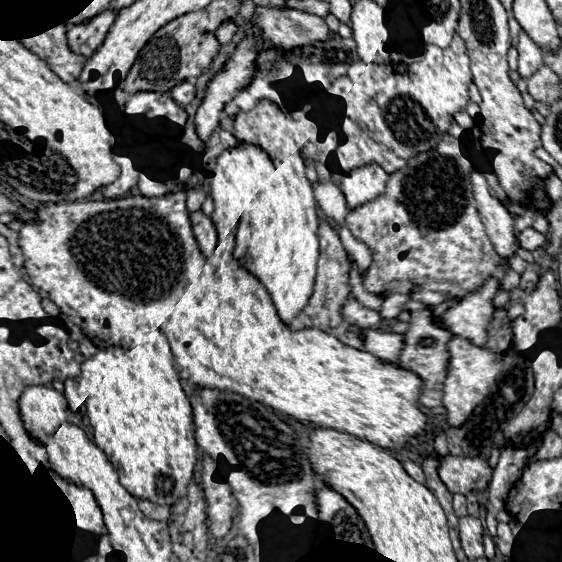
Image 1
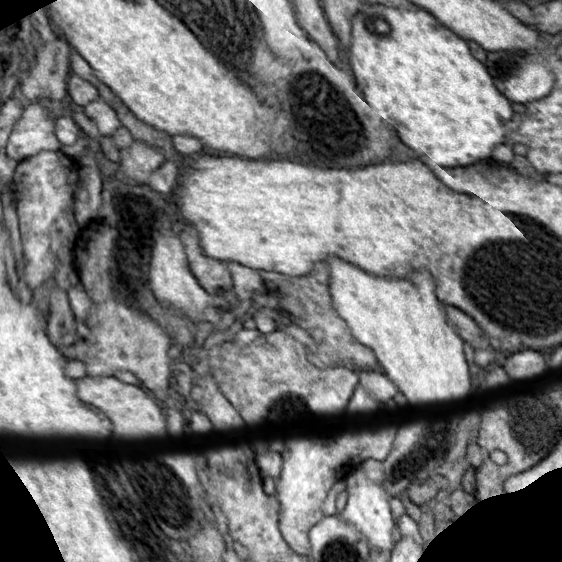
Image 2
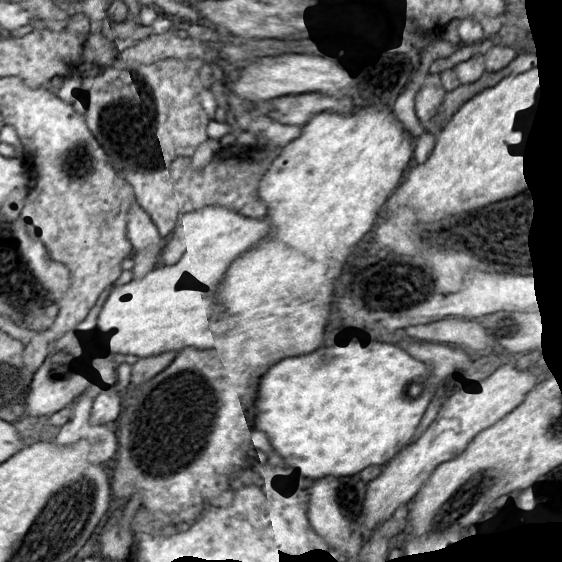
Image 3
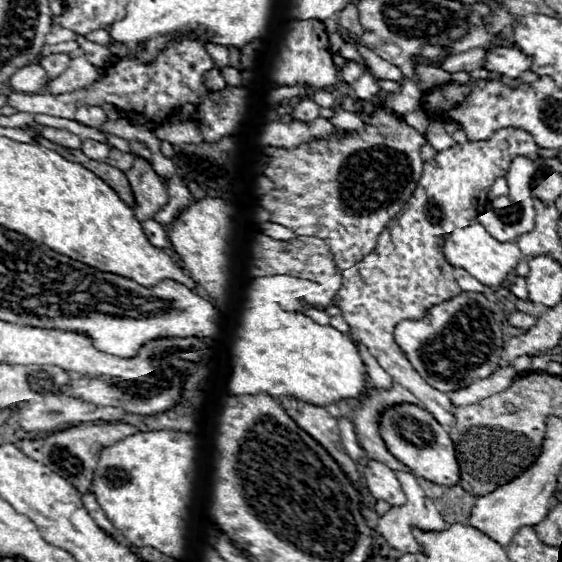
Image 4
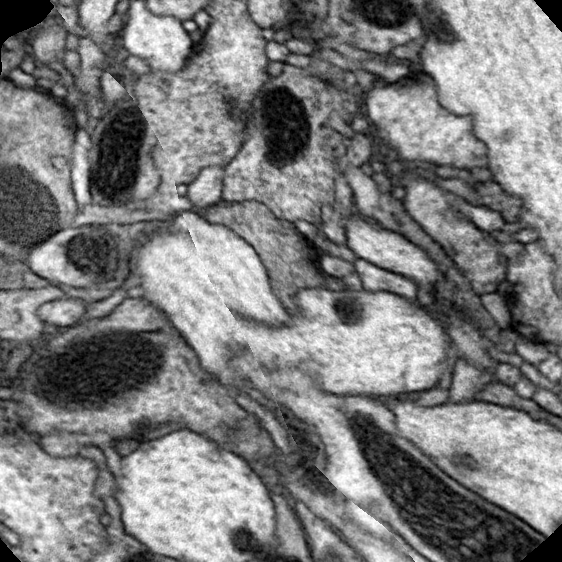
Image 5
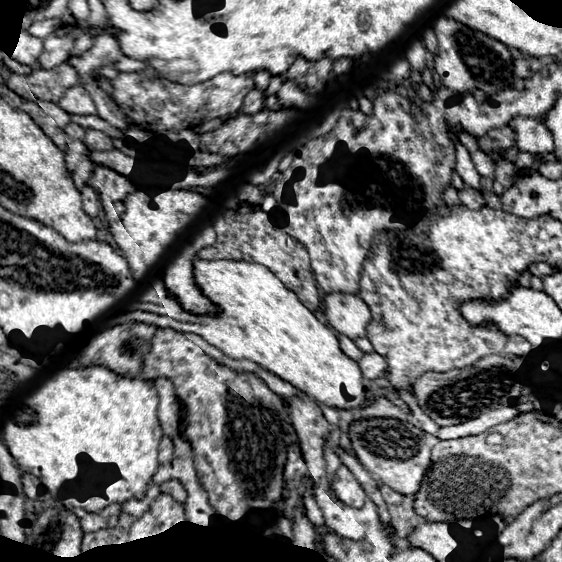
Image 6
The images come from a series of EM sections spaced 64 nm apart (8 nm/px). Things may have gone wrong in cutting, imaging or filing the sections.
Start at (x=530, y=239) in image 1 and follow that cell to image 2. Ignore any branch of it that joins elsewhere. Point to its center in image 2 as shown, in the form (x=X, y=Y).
(x=200, y=423)

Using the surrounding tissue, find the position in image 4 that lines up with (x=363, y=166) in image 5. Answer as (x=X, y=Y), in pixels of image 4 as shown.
(x=288, y=121)

